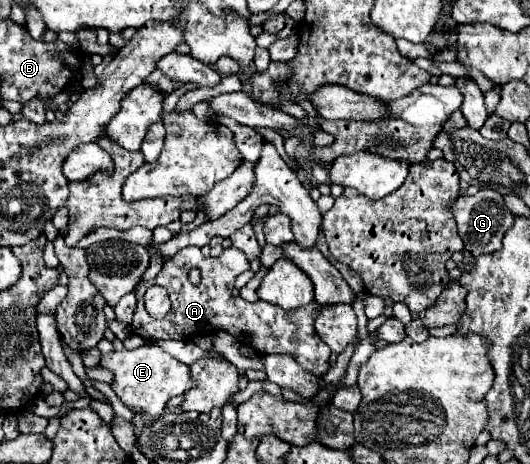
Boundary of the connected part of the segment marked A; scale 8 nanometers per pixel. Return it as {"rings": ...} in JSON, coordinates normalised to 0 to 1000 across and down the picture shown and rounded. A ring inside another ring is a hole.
{"rings":[[[355,530],[351,539],[340,539],[325,560],[309,560],[302,591],[287,608],[268,608],[257,621],[260,659],[253,668],[245,711],[272,733],[355,733],[355,728],[366,728],[377,720],[404,720],[415,711],[423,711],[438,724],[464,720],[464,741],[472,737],[472,746],[479,754],[487,754],[487,763],[494,763],[494,767],[551,763],[574,797],[581,797],[596,810],[611,810],[623,793],[619,772],[626,759],[623,759],[623,750],[615,750],[615,741],[608,741],[608,733],[592,707],[592,681],[600,681],[604,659],[596,651],[585,651],[585,655],[577,655],[577,664],[540,672],[517,655],[487,647],[472,664],[468,651],[460,651],[460,647],[449,651],[438,642],[442,603],[445,603],[445,595],[453,595],[464,582],[472,582],[464,547],[449,543],[449,534],[442,534],[442,530],[426,534],[415,547],[415,556],[400,556],[400,552],[385,556],[374,530]],[[358,578],[377,578],[377,586],[381,586],[381,608],[374,616],[366,616],[355,603]],[[283,612],[298,612],[298,616],[313,621],[321,634],[325,664],[321,664],[317,681],[306,690],[283,685],[279,672],[272,668],[268,642]]]}

